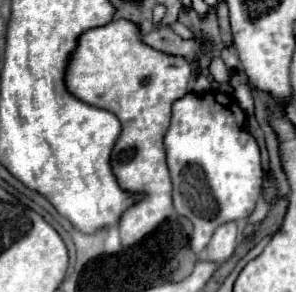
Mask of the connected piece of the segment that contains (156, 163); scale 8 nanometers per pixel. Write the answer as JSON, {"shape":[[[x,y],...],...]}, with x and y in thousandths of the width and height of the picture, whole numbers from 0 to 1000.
{"shape":[[[399,65],[351,92],[291,106],[230,216],[223,291],[230,312],[338,373],[378,380],[405,421],[412,455],[378,517],[378,572],[412,647],[493,654],[500,682],[439,709],[405,750],[412,839],[453,839],[514,798],[547,757],[581,736],[581,620],[568,599],[554,455],[574,428],[581,346],[635,318],[642,223],[608,195],[561,195],[541,175],[486,154],[466,92],[439,72]]]}

